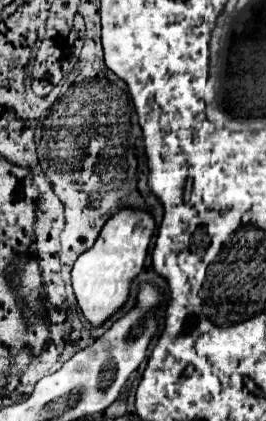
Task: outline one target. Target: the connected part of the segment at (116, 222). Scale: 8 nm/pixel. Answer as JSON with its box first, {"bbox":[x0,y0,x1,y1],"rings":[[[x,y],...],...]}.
{"bbox":[71,206,155,326],"rings":[[[125,206],[119,208],[101,228],[95,244],[85,250],[71,270],[73,290],[79,302],[83,316],[91,322],[91,326],[101,326],[111,314],[115,314],[129,296],[131,280],[141,272],[147,248],[155,230],[153,214],[145,208]]]}

